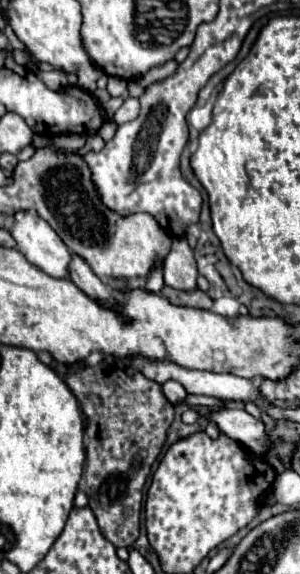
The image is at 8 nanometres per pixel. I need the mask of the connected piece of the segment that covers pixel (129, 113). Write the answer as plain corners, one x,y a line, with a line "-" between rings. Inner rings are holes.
127,97
125,103
117,109
117,113
115,113
113,119
115,119
117,125
123,125
123,123
133,121
137,115
139,115
139,101
133,99
133,97

